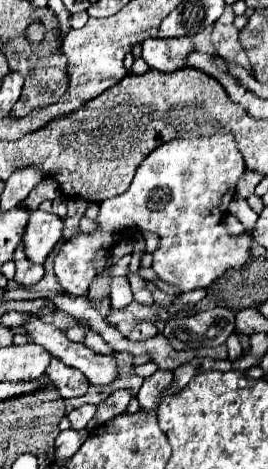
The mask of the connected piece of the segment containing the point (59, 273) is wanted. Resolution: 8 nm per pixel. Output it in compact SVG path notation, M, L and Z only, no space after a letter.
M226 129L160 145L138 167L124 195L100 203L96 229L92 233L80 231L58 251L54 273L64 293L72 297L86 295L96 275L96 253L110 247L110 239L118 239L122 231L132 227L158 235L160 243L152 253L152 269L162 281L182 291L208 287L230 269L242 269L252 259L252 229L244 229L242 235L230 235L224 227L224 219L236 195L236 181L244 171L246 167L236 137Z

